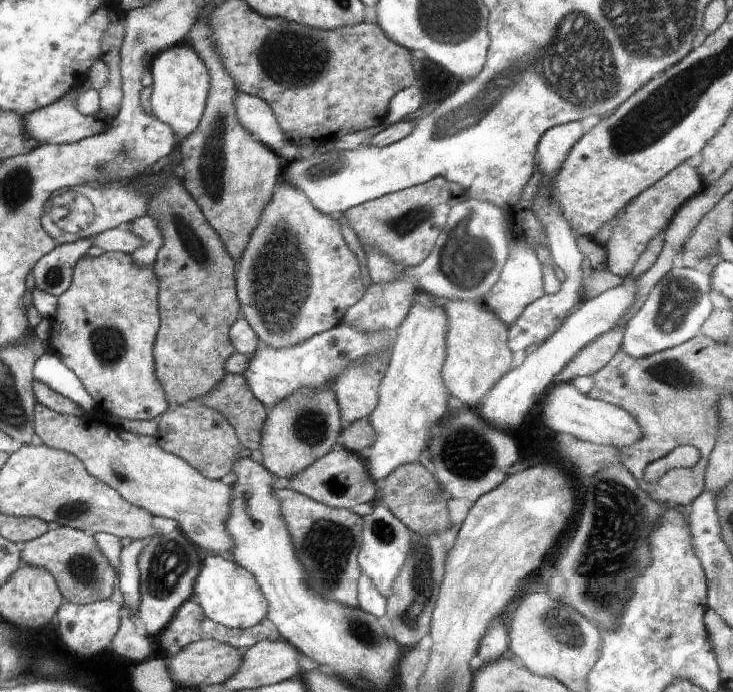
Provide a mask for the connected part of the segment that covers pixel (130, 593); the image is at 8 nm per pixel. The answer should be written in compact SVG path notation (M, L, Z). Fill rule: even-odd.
M132 539L128 546L122 548L120 552L120 568L118 568L118 580L120 580L120 594L124 600L126 610L134 614L138 610L139 596L139 568L138 558L142 554L144 540Z

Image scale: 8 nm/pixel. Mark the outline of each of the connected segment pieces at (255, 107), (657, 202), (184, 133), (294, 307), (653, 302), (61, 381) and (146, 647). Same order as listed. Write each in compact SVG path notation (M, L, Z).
M238 92L235 97L235 112L240 126L272 152L290 144L270 106L262 98Z
M698 158L684 160L684 164L676 166L672 172L668 172L668 176L660 178L656 184L652 184L648 190L644 190L628 204L628 208L619 215L619 220L613 226L611 238L604 245L608 252L606 270L618 277L629 277L651 240L667 229L678 208L684 206L688 198L700 190L702 182L700 182L698 164L700 164Z
M185 39L156 54L148 68L153 77L151 85L151 113L159 122L170 126L172 133L184 141L198 128L210 91L210 76L204 62Z
M282 178L274 190L272 201L264 208L241 260L236 263L237 296L244 319L262 345L280 349L337 327L344 312L365 294L361 272L360 262L344 241L337 215L317 212L300 190Z
M684 266L672 268L652 288L638 312L626 322L621 345L624 351L633 358L641 358L672 349L696 337L712 312L708 295L711 287L710 274Z
M45 353L33 367L34 381L48 386L61 396L72 400L85 414L94 410L96 403L88 395L76 374L69 370L55 355Z
M124 613L120 617L118 632L114 635L109 648L116 654L126 655L137 661L147 661L155 655L147 637L140 638L131 618L128 618L128 615Z

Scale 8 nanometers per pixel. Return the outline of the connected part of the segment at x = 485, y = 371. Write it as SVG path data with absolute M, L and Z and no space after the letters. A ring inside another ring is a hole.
M457 299L439 300L447 317L445 362L442 380L452 396L474 406L500 378L510 371L512 351L508 348L508 326L483 303Z

